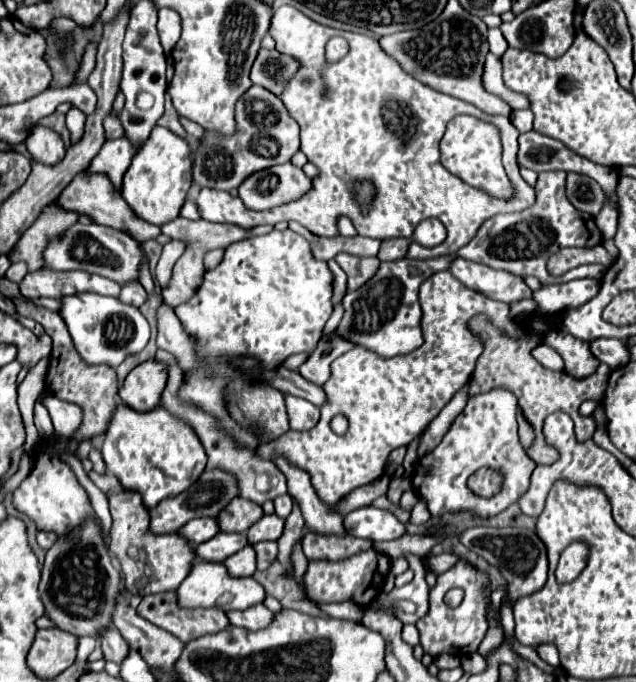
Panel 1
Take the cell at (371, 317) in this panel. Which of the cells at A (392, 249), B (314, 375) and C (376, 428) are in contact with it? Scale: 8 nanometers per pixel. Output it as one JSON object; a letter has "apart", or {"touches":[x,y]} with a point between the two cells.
{"A":{"touches":[393,261]},"B":{"touches":[343,339]},"C":{"touches":[419,325]}}

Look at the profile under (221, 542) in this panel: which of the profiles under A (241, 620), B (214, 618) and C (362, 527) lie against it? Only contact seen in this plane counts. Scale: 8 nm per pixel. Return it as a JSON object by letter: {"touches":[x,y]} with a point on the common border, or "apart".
{"A":"apart","B":"apart","C":"apart"}

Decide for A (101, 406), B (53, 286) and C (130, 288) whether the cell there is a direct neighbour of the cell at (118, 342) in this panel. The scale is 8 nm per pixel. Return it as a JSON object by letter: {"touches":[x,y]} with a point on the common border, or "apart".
{"A":{"touches":[76,348]},"B":{"touches":[89,290]},"C":{"touches":[128,302]}}

